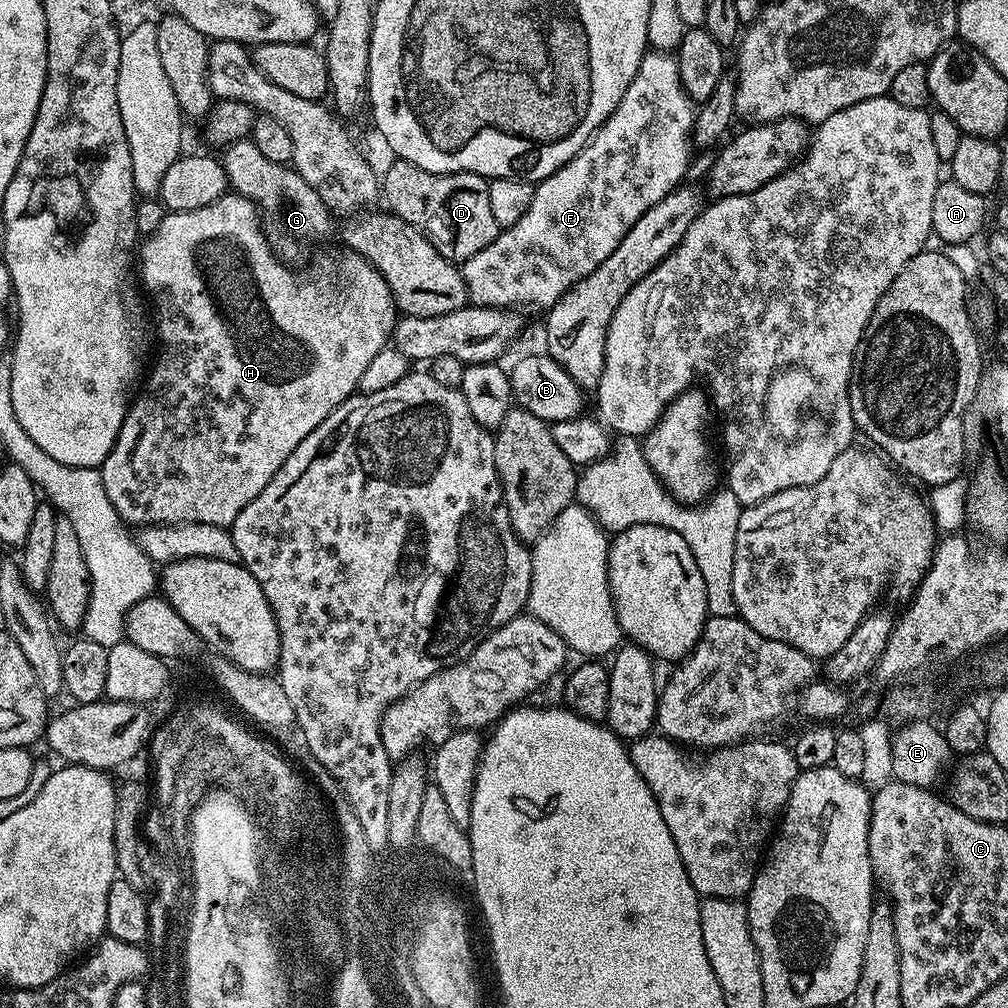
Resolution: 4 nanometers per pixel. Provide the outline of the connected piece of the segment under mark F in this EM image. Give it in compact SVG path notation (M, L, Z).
M645 52L640 73L630 82L615 112L583 150L569 164L563 164L556 173L535 185L530 210L519 223L503 229L486 250L463 261L469 301L482 308L552 309L572 285L594 274L594 270L618 250L622 238L626 238L634 222L638 222L646 210L681 187L683 180L680 179L687 174L688 163L692 160L697 111L697 105L682 86L679 63L667 52Z

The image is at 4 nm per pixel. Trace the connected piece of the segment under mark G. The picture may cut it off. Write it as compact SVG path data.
M251 139L238 140L235 144L229 144L223 152L222 163L228 175L231 191L235 195L245 196L259 209L258 215L264 225L268 245L283 263L289 266L296 265L295 263L303 258L311 244L316 244L331 234L333 213L324 203L324 199L316 193L314 186L310 186L306 178L299 176L295 168L287 164L270 162L270 158L266 158L266 154L262 154L262 150L258 150L258 146L254 146Z

